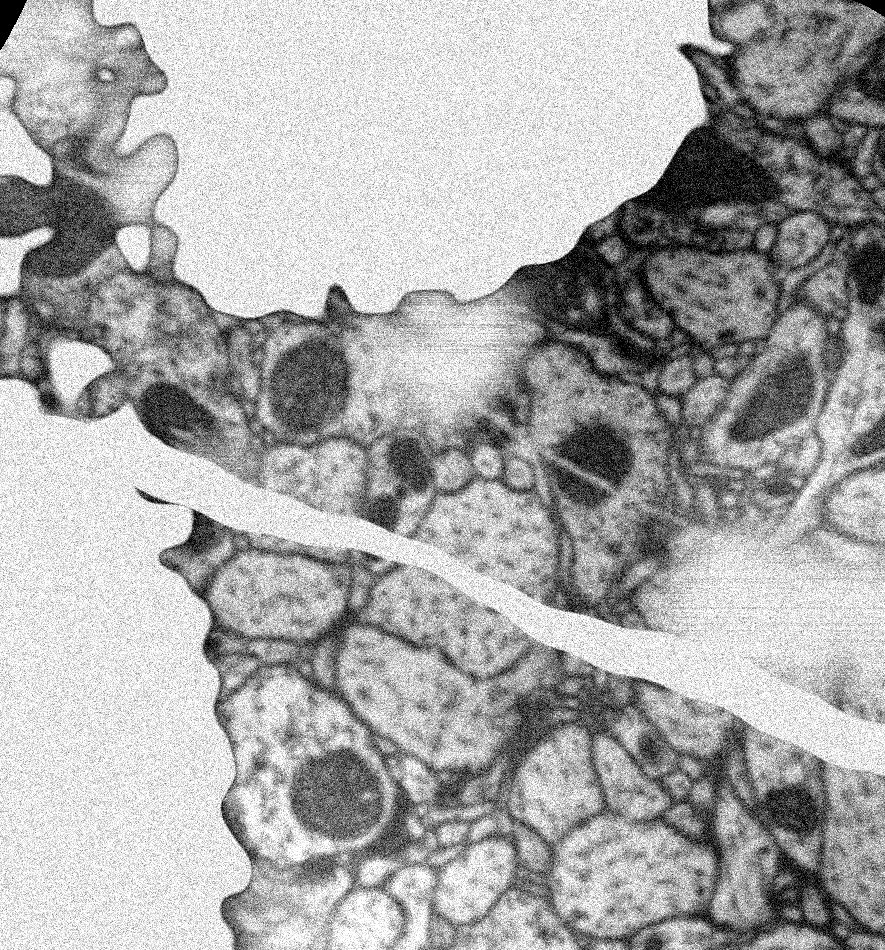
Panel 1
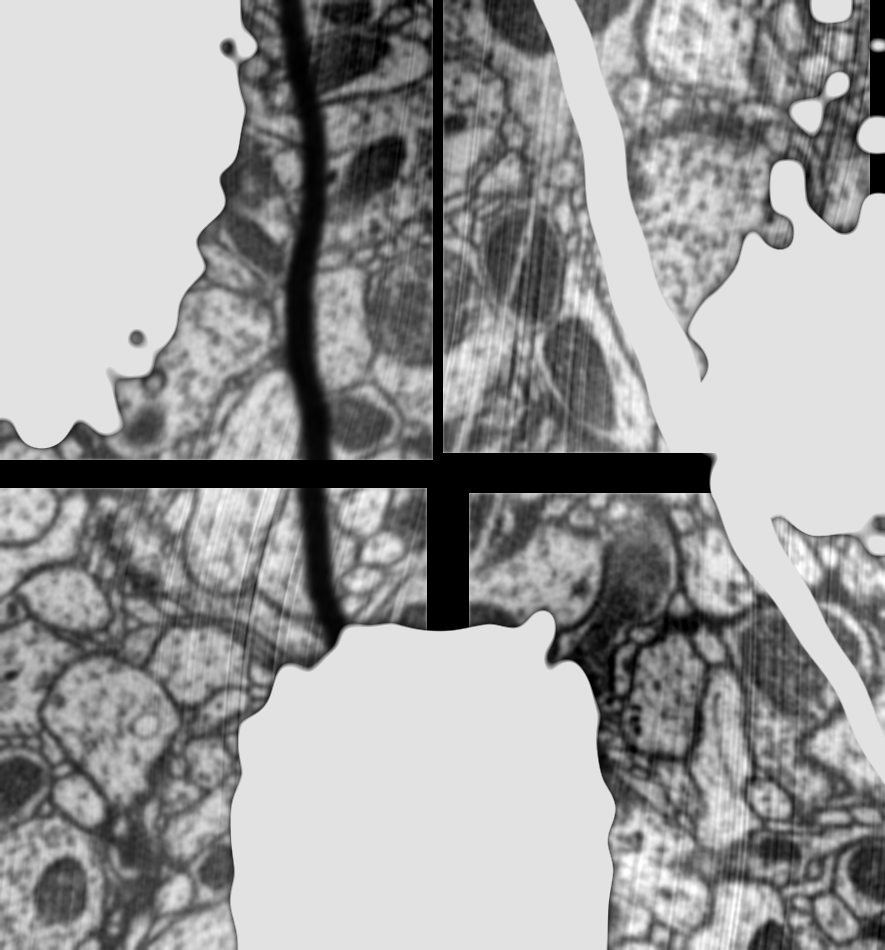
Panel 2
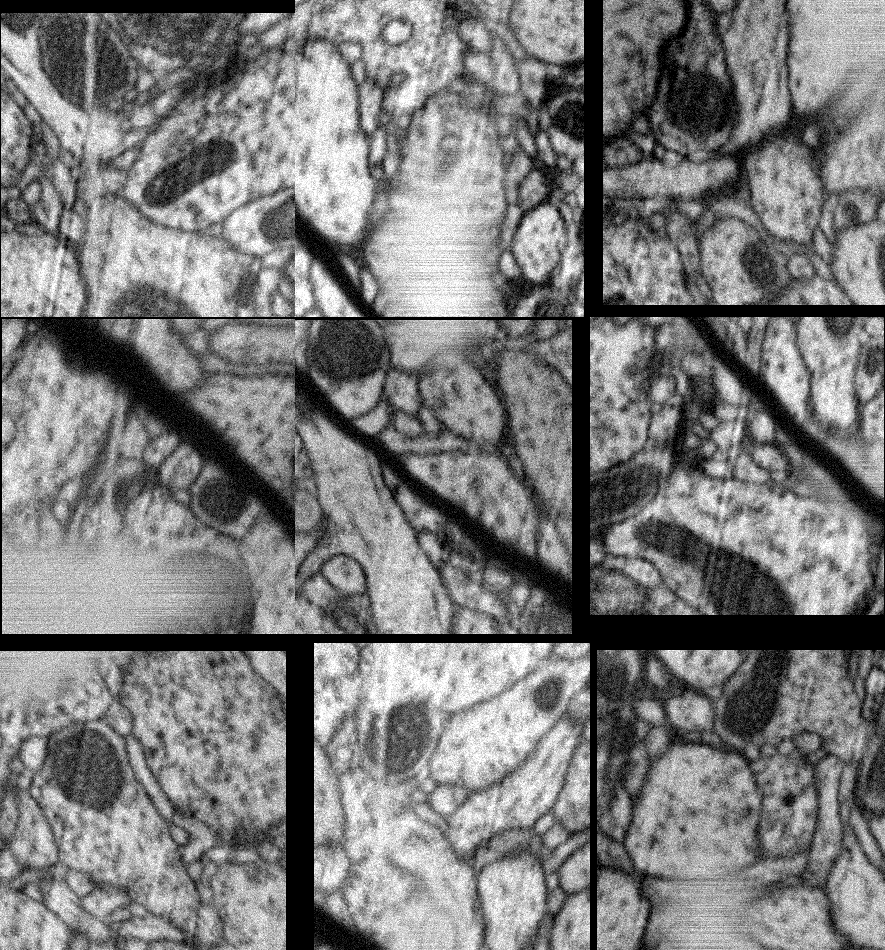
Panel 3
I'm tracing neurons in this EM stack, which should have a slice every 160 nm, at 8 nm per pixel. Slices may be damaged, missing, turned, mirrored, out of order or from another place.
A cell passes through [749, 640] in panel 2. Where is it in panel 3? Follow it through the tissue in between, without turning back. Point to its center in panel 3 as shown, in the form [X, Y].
[693, 112]

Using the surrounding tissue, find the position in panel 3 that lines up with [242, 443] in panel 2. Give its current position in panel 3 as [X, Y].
[334, 137]

